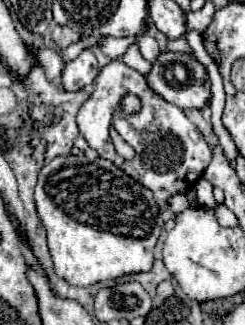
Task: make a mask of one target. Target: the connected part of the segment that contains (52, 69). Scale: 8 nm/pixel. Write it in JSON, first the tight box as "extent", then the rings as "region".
{"extent":[36,47,62,85],"region":[[[38,47],[36,51],[36,61],[44,67],[44,73],[50,83],[58,85],[60,83],[60,71],[62,71],[62,61],[60,55],[48,47]]]}

